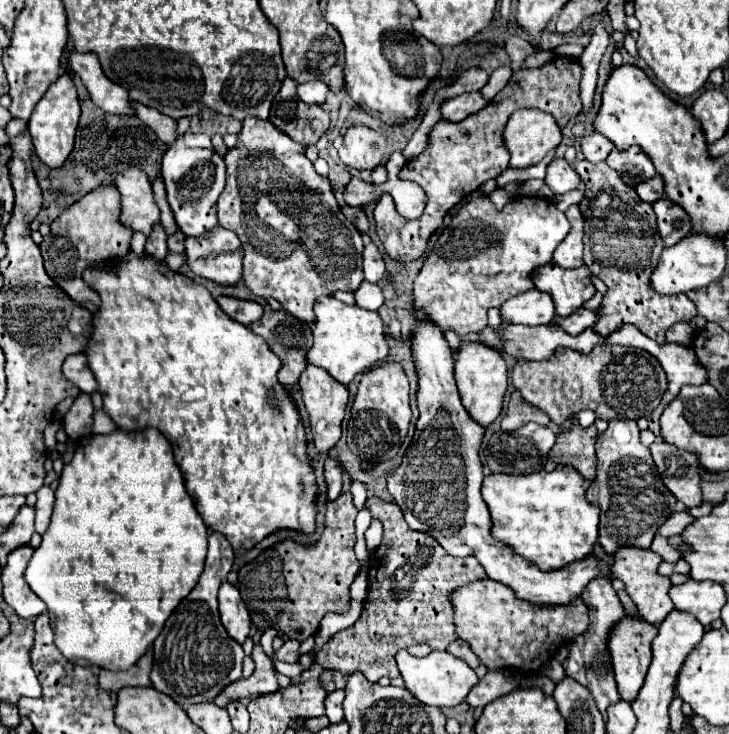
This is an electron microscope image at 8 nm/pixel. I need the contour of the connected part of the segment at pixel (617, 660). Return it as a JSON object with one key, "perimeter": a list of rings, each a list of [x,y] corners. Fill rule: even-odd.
{"perimeter":[[[625,617],[617,627],[613,627],[613,635],[609,639],[609,653],[613,659],[613,669],[615,669],[615,679],[619,685],[619,695],[623,701],[633,703],[649,669],[651,663],[651,641],[657,635],[657,627],[651,623],[645,623],[643,619],[633,619]]]}

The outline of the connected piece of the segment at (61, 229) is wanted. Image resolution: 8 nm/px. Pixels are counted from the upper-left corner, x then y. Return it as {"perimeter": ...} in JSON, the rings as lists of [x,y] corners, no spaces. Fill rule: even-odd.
{"perimeter":[[[101,185],[89,195],[85,195],[81,201],[73,203],[61,217],[53,221],[51,229],[53,233],[47,235],[41,243],[47,275],[77,305],[89,311],[97,311],[99,295],[83,281],[83,271],[103,261],[121,261],[129,253],[129,243],[133,237],[133,233],[129,233],[119,223],[119,195],[115,185]]]}

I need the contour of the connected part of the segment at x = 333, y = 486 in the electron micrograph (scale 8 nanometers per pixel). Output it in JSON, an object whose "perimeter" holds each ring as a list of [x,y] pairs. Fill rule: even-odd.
{"perimeter":[[[329,457],[325,461],[325,479],[329,489],[329,501],[335,501],[341,495],[341,487],[343,487],[343,467],[339,467],[337,459]]]}

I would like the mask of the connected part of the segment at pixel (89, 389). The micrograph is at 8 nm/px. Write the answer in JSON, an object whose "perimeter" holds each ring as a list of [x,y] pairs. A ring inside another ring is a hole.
{"perimeter":[[[83,353],[69,355],[69,359],[63,363],[63,375],[73,381],[83,393],[95,393],[97,391],[97,381],[87,365],[87,357]]]}

